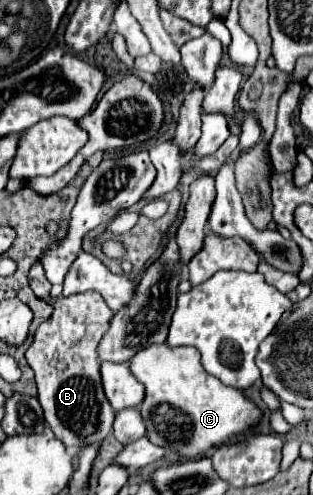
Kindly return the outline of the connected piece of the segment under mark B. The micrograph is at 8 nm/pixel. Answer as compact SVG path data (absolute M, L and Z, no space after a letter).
M98 292L68 298L60 296L54 302L54 314L38 326L34 342L26 352L26 360L36 372L38 400L46 414L44 420L54 436L58 436L68 448L102 442L114 422L114 410L102 392L96 354L96 346L104 336L112 314L114 312Z

